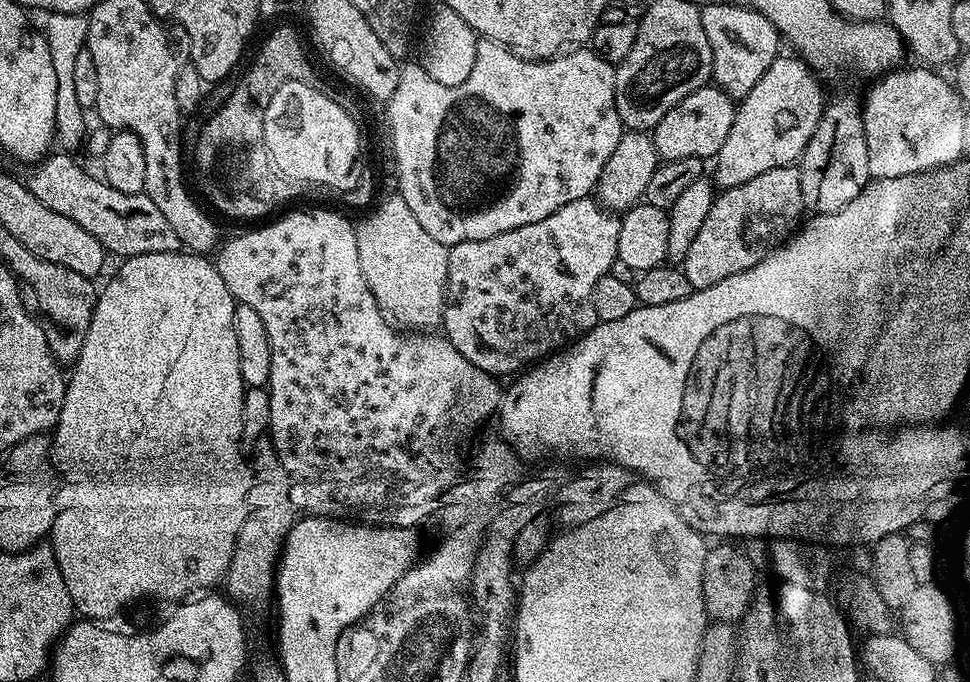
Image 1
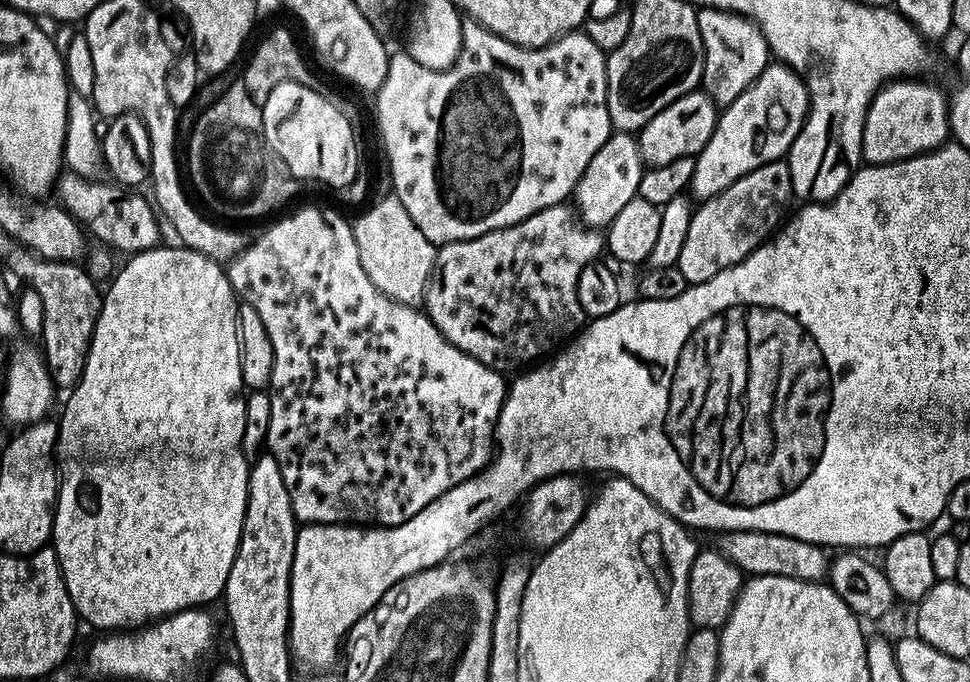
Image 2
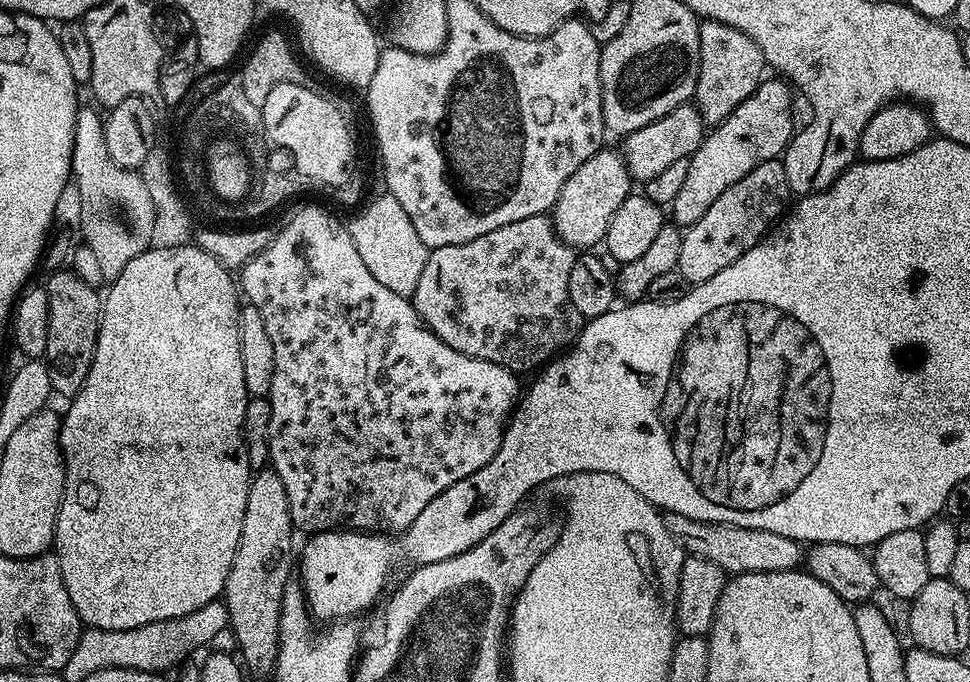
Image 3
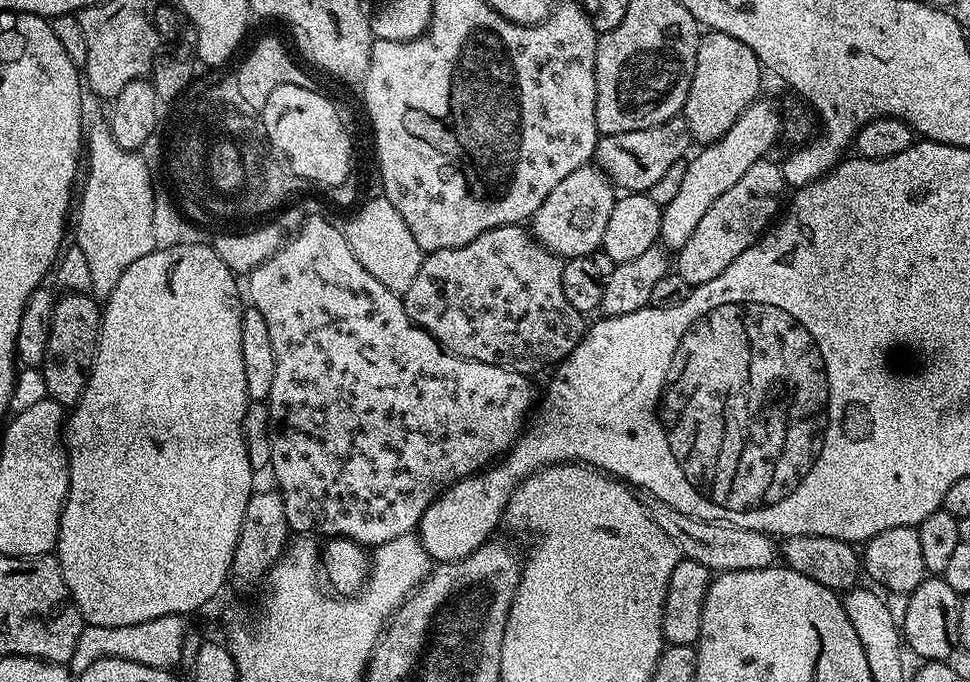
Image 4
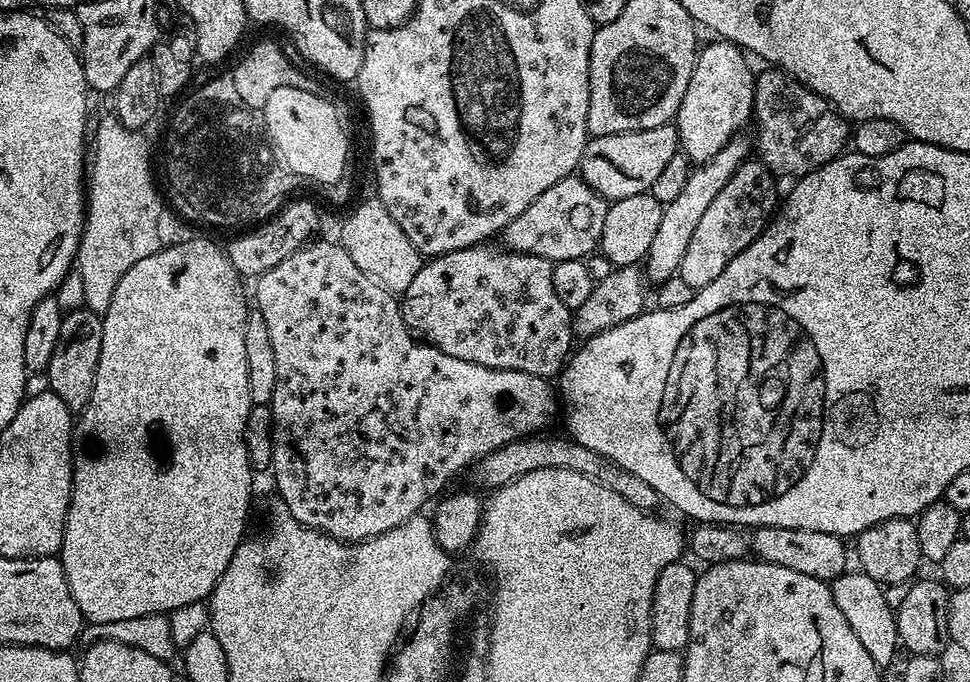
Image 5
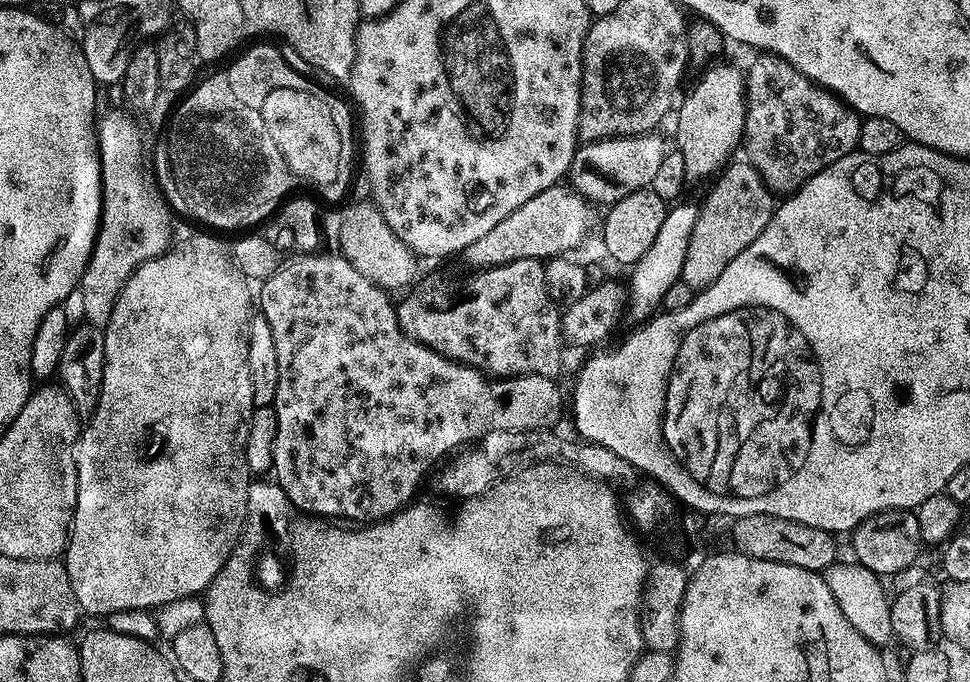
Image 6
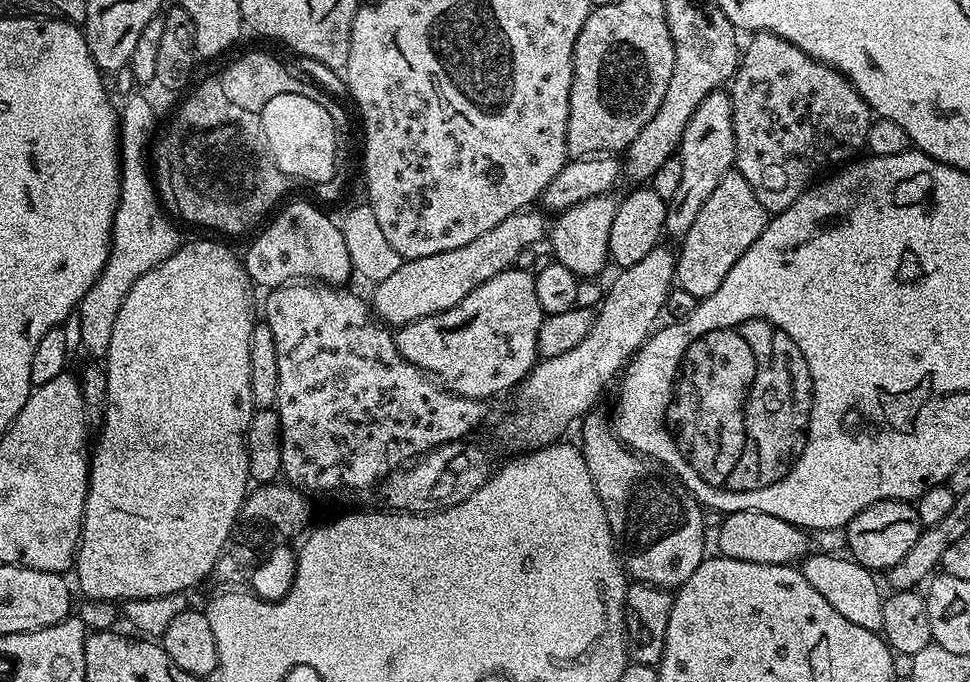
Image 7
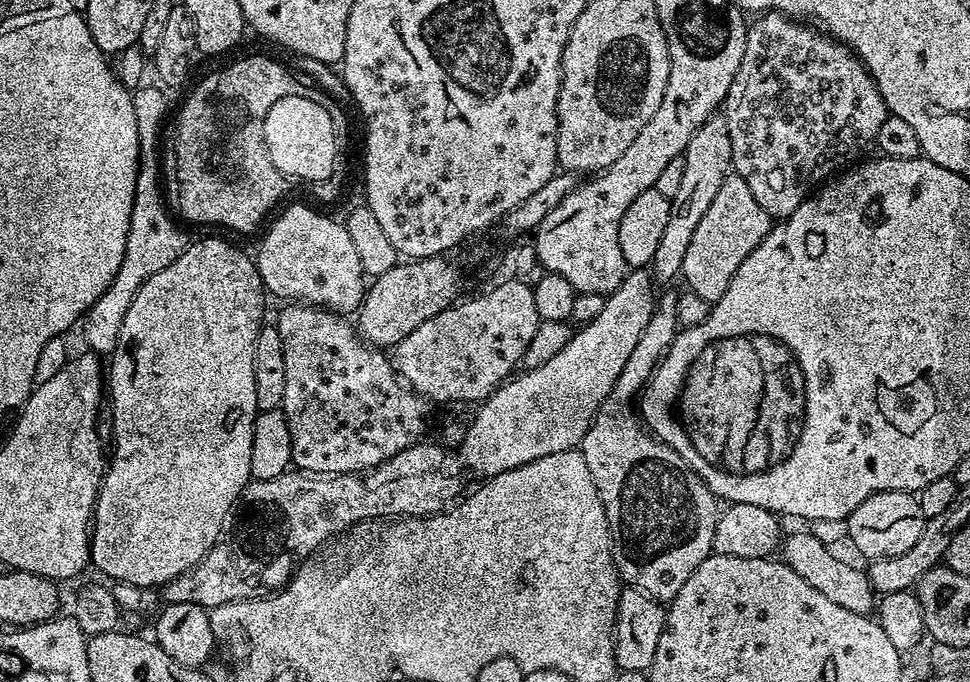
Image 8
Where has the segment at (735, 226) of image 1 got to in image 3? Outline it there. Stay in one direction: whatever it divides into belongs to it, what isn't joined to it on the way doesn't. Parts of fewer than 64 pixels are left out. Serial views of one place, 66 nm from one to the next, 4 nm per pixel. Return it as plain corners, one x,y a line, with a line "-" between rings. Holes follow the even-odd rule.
783,159
767,160
754,166
754,170
750,170
746,178
734,182
726,194
718,194
714,206
710,206
698,222
683,229
682,250
676,263
682,278
695,286
714,278
718,270
726,270
730,262
738,262
738,258
764,239
773,225
785,215
788,196
790,189

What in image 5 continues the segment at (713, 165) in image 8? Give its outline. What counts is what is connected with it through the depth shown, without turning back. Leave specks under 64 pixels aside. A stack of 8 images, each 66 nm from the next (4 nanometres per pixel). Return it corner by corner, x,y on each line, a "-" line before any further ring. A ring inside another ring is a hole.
728,40
713,41
699,49
692,81
682,94
674,121
680,148
696,166
710,162
753,119
756,76
748,65
749,57

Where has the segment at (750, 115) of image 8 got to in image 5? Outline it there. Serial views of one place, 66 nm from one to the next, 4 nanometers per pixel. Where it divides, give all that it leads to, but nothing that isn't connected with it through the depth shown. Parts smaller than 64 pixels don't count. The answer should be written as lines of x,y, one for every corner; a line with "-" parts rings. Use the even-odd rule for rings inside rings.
779,67
767,70
756,76
752,107
754,128
756,124
754,152
773,177
799,178
841,155
850,144
849,121
826,98
798,83

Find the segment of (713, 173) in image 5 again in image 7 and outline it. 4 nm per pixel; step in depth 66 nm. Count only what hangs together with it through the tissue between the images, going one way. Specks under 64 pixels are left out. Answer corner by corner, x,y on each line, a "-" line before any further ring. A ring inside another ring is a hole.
664,247
650,250
634,266
619,269
612,280
612,289
605,294
600,312
598,308
593,319
590,334
574,350
566,350
566,354
549,360
541,359
515,389
516,409
504,424
504,436
520,448
516,450
535,450
557,443
572,423
575,425
599,405
596,403
604,387
617,379
621,369
652,335
658,324
656,319
665,311
676,274
676,252

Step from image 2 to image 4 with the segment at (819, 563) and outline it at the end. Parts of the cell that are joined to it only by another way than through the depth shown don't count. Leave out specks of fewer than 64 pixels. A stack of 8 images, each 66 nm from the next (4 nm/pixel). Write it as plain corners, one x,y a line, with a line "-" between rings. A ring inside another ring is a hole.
649,492
639,493
640,502
650,514
654,522
674,542
681,557
694,562
702,562
713,574
733,572
734,570
762,570
771,568
778,560
778,544
766,532
750,530
746,526
734,526
724,520
703,520
690,514
682,514
674,510
674,506
666,506
662,498
654,498

